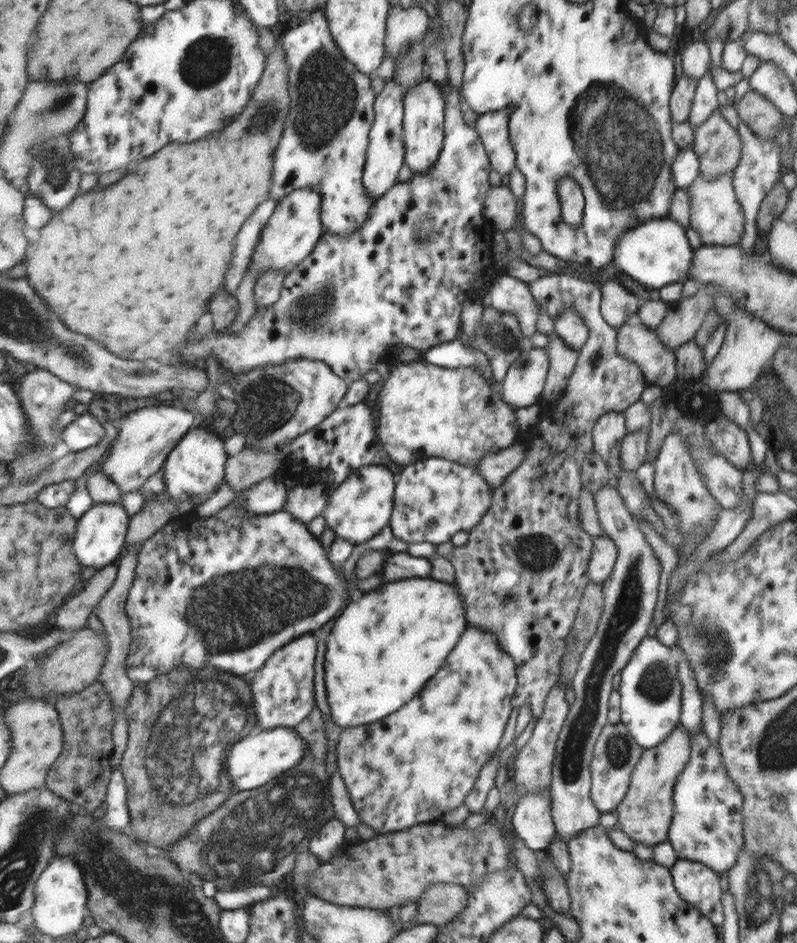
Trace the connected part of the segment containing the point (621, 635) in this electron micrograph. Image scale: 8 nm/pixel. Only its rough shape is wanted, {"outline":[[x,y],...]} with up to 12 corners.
{"outline":[[616,487],[592,497],[615,545],[569,684],[550,814],[565,843],[599,822],[590,762],[611,678],[649,636],[661,570]]}

